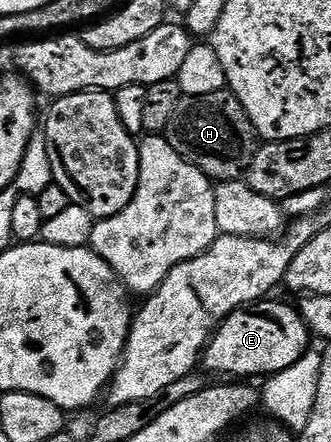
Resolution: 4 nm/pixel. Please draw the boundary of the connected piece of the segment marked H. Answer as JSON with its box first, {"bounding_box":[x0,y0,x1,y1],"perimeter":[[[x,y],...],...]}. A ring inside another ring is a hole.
{"bounding_box":[165,89,257,181],"perimeter":[[[229,89],[205,97],[180,98],[165,137],[185,161],[189,161],[212,181],[235,181],[246,172],[257,150],[255,126],[245,113],[241,101]]]}

